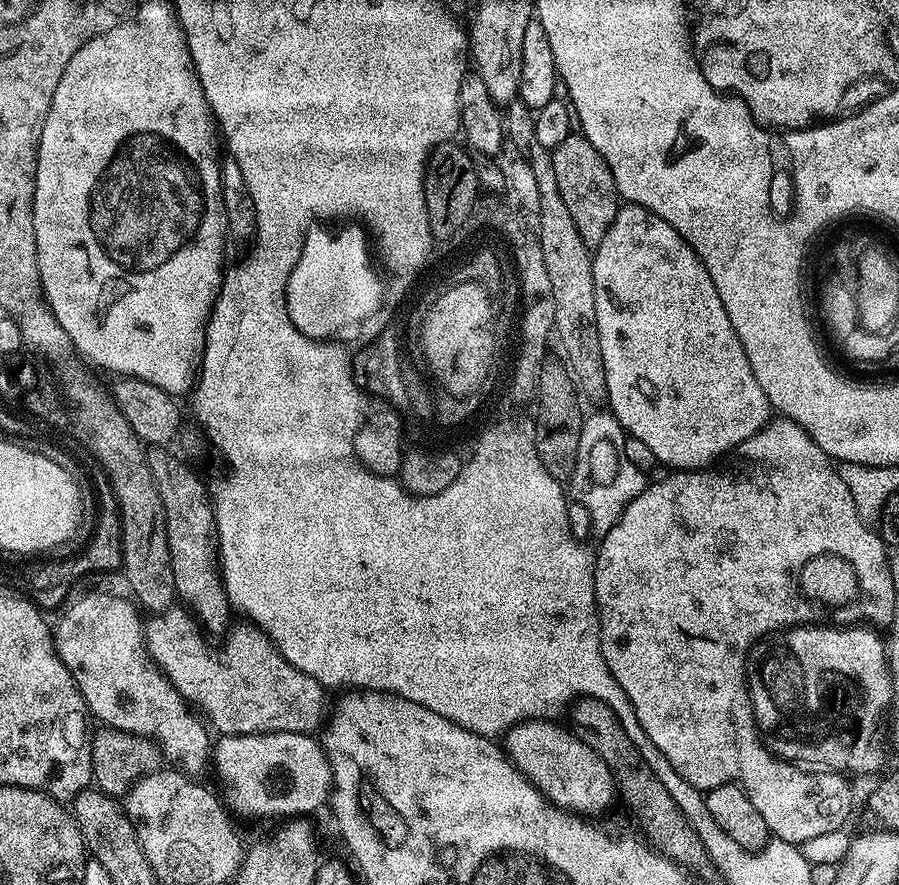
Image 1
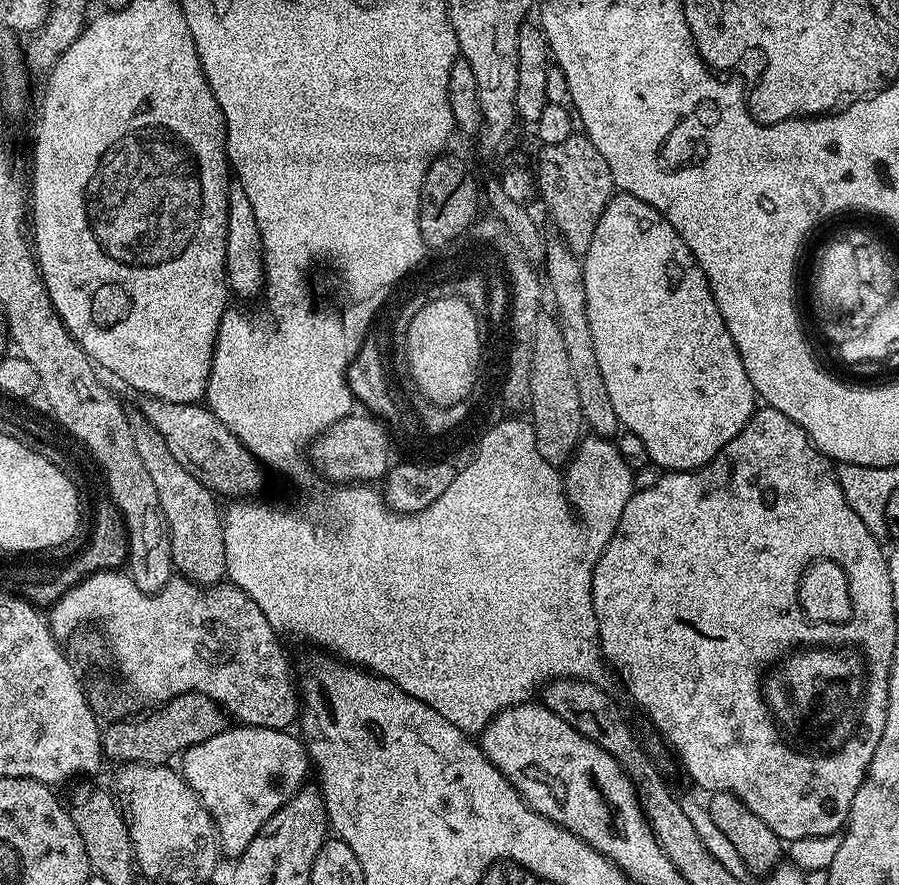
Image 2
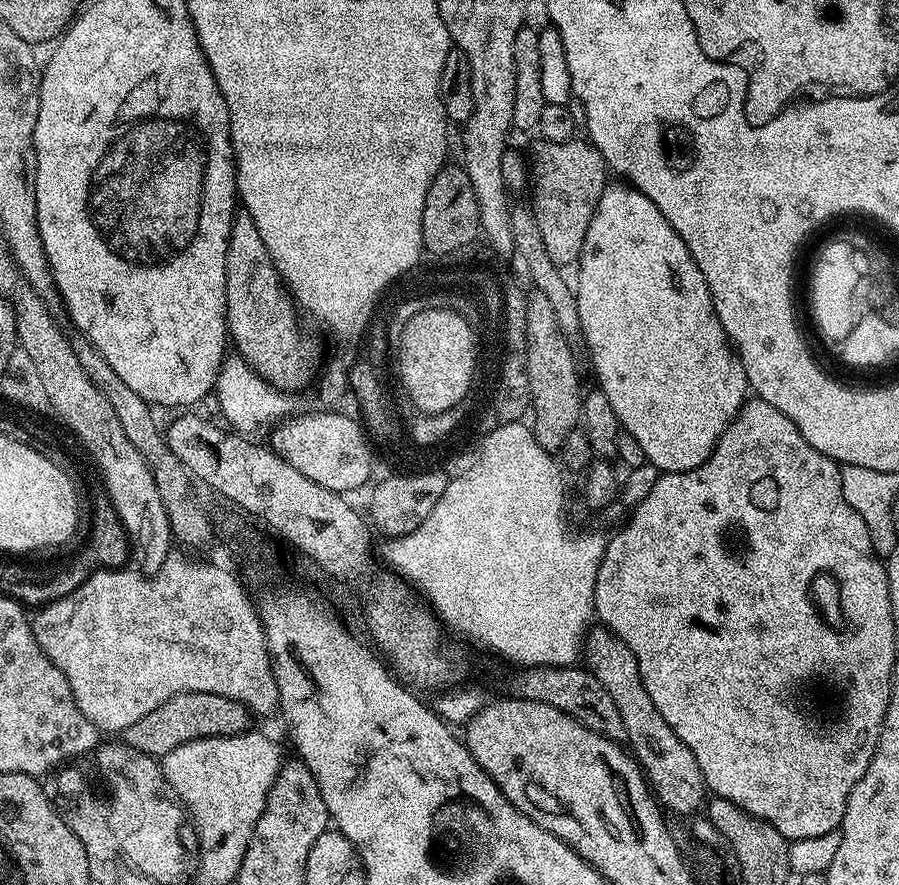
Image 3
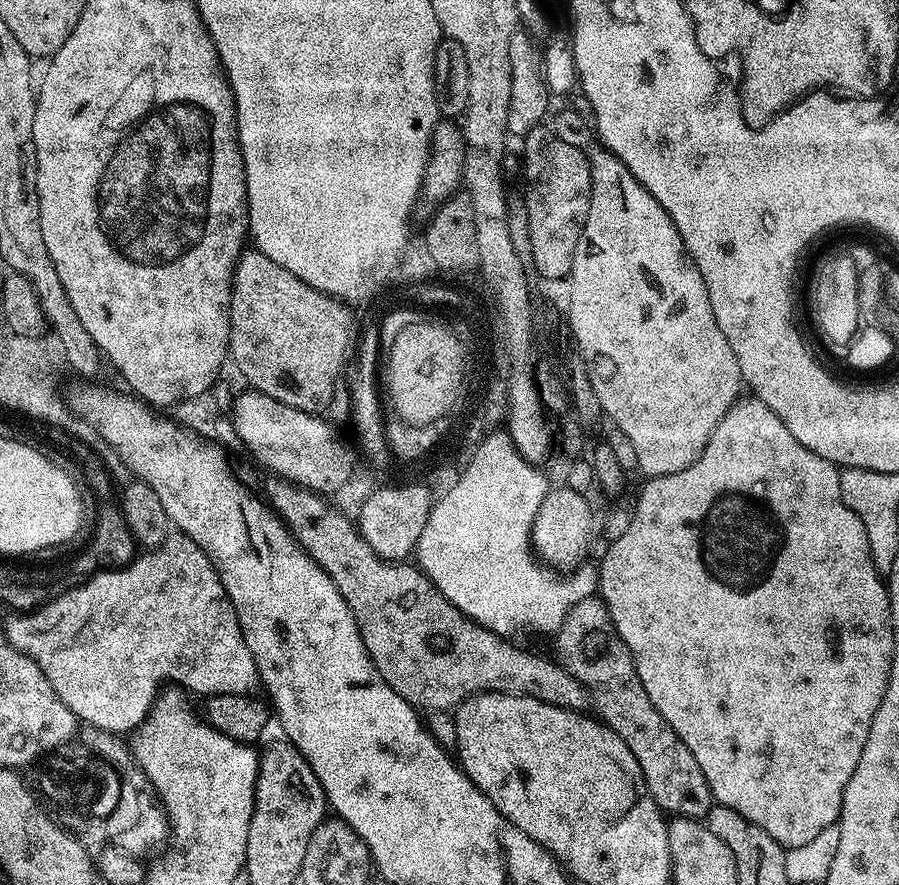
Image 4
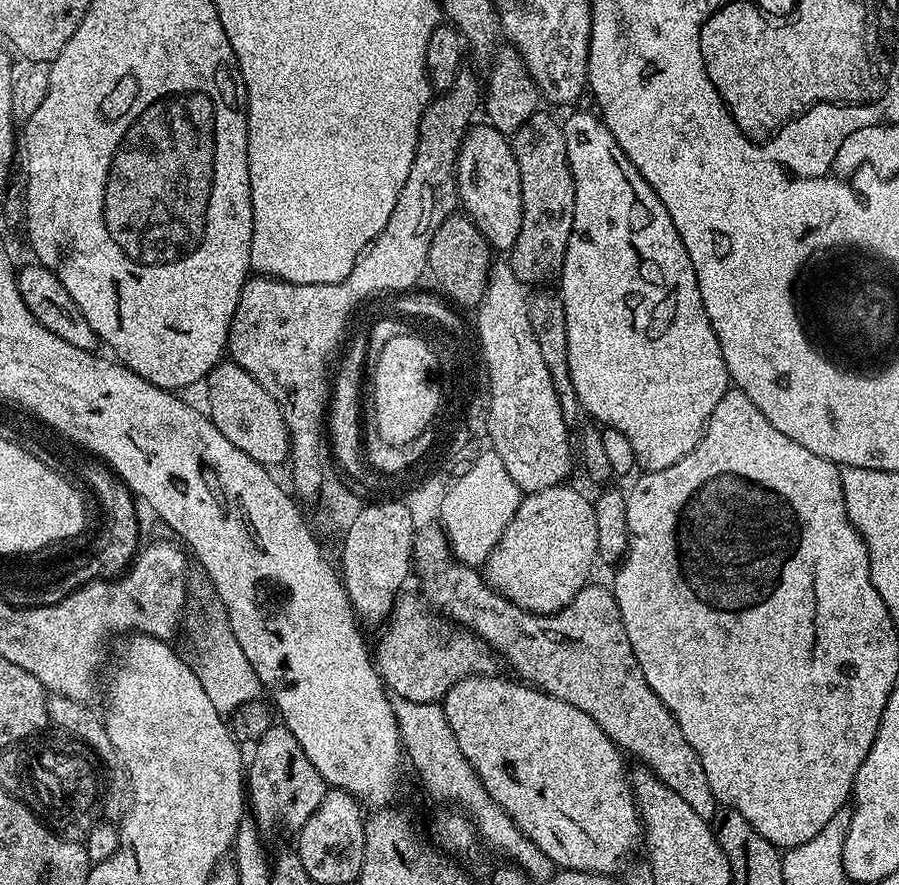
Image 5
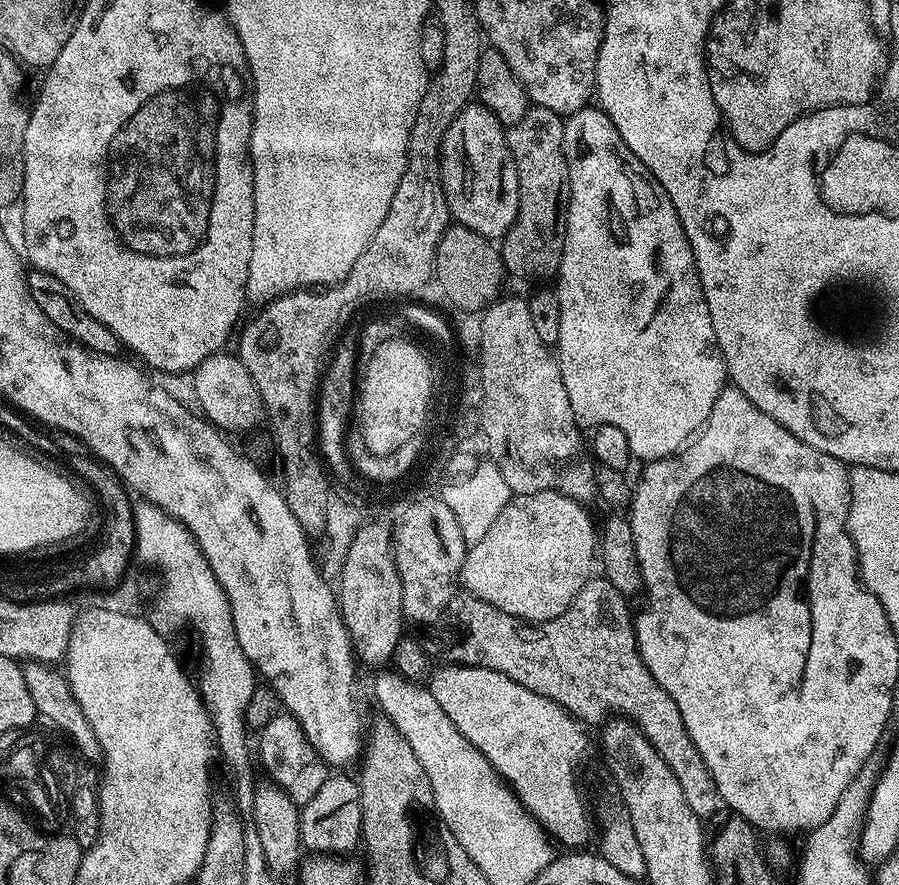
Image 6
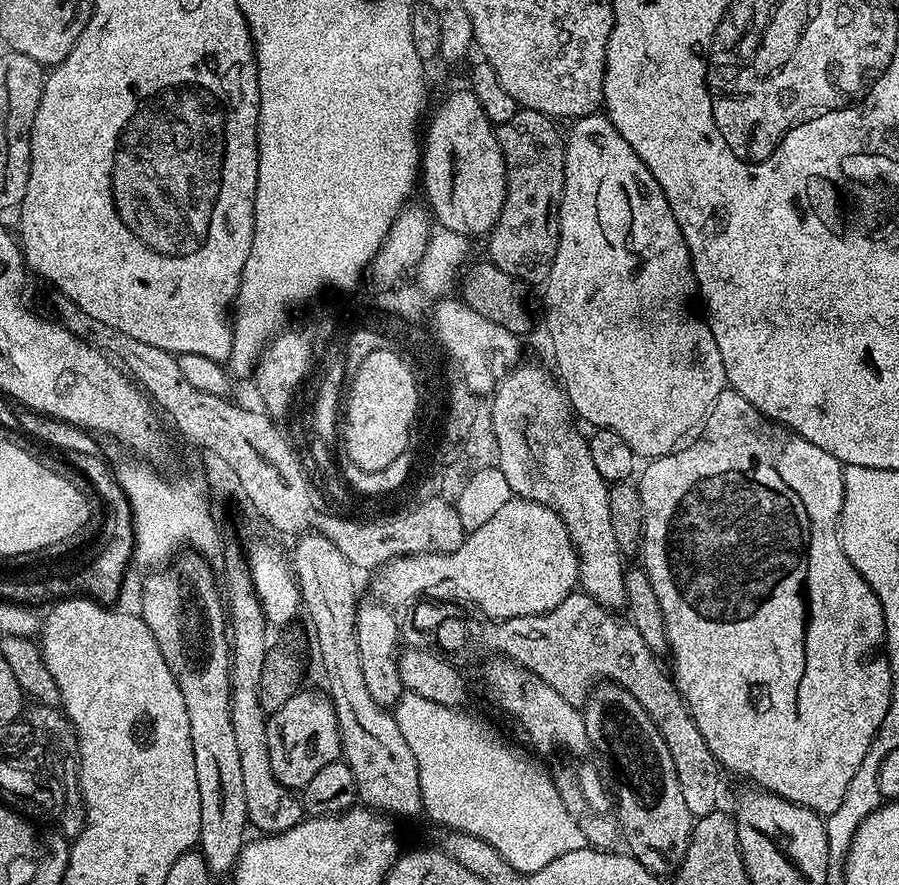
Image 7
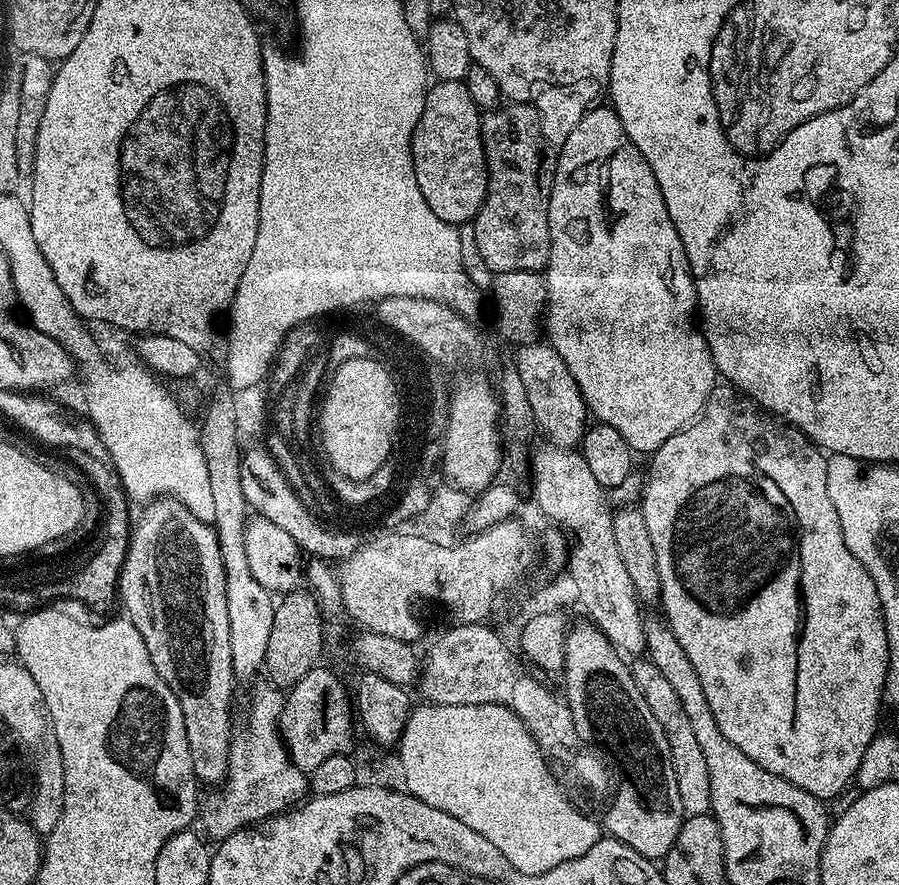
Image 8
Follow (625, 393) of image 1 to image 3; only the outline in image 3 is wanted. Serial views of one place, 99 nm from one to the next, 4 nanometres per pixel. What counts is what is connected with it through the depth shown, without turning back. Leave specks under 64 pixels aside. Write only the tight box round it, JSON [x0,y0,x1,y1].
[574,182,750,473]

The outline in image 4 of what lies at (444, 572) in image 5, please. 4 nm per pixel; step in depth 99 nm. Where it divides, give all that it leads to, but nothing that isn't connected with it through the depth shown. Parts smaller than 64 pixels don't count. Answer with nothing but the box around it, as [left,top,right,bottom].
[554,595,714,821]

